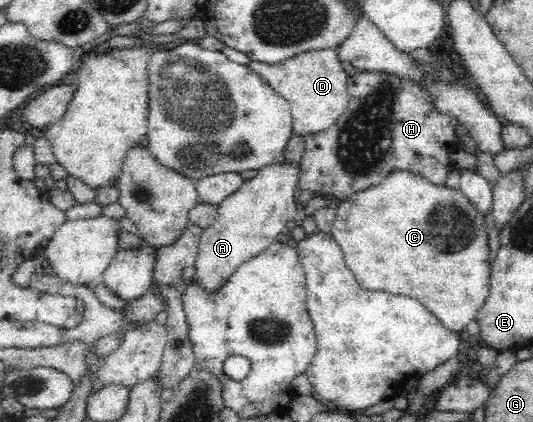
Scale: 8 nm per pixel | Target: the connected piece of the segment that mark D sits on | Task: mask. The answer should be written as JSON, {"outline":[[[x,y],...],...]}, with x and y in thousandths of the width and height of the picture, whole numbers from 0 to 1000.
{"outline":[[[630,116],[570,121],[516,154],[471,145],[463,156],[501,192],[523,230],[537,235],[546,268],[546,308],[553,322],[572,327],[614,308],[653,251],[649,209],[655,185]]]}

